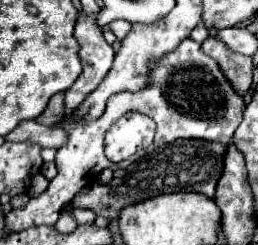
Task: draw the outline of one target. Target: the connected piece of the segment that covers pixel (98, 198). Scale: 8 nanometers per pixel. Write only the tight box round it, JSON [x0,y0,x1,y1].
[72,140,228,220]

